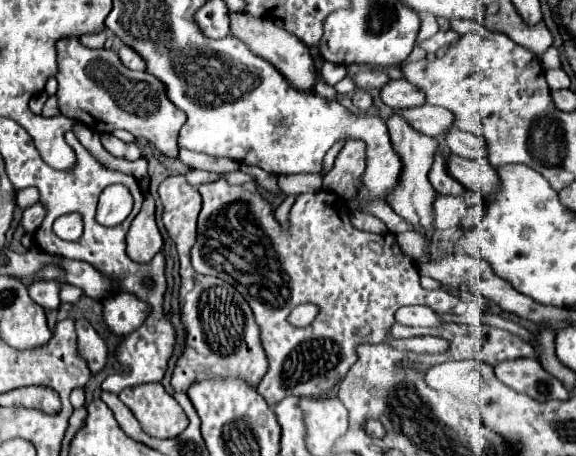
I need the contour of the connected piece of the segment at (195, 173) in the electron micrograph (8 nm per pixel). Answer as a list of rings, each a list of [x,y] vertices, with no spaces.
[[[190,169],[184,177],[186,177],[186,181],[192,183],[194,187],[198,187],[200,183],[210,183],[210,181],[216,181],[216,179],[218,179],[218,175],[206,173],[206,171],[198,171],[198,169]]]

